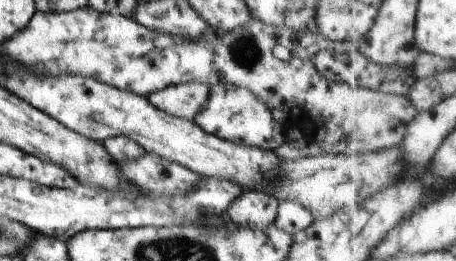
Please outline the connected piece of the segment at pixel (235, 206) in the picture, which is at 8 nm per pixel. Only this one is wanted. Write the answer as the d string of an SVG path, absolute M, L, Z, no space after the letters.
M246 190L230 203L226 216L239 226L265 230L274 223L279 205L279 200L266 192Z

